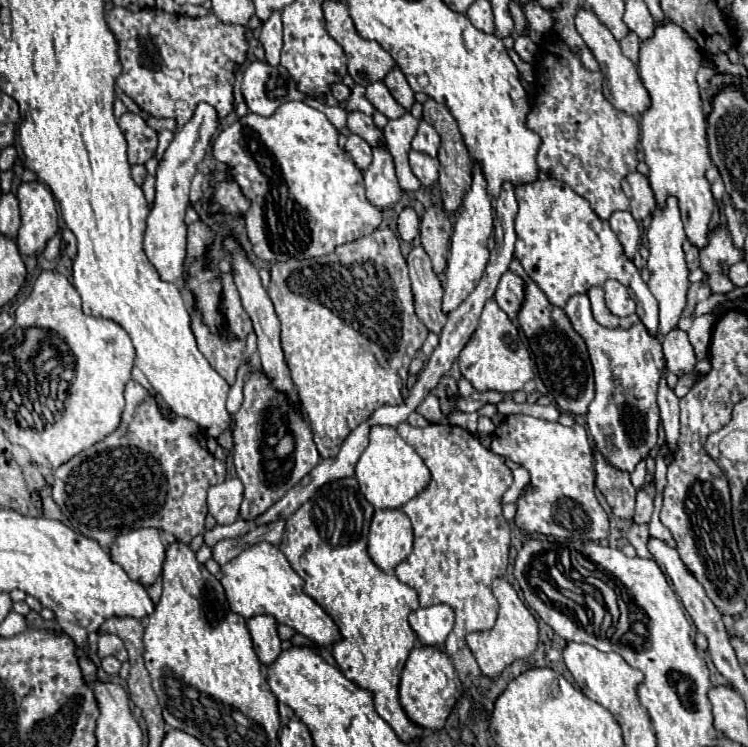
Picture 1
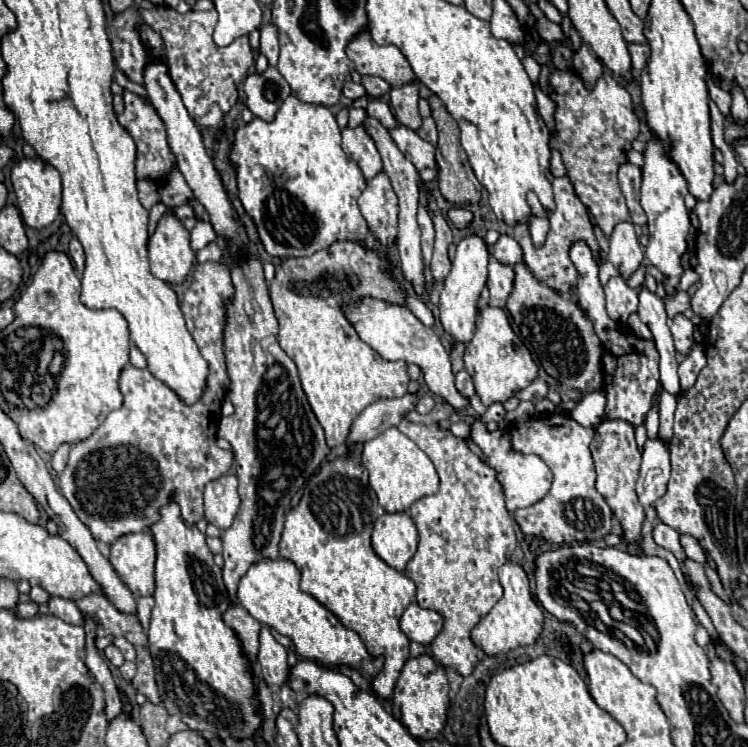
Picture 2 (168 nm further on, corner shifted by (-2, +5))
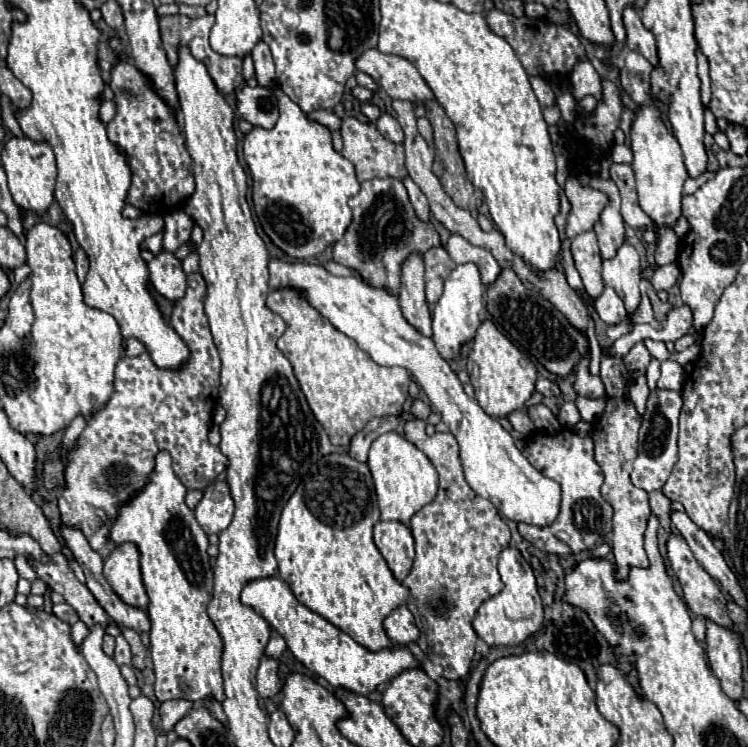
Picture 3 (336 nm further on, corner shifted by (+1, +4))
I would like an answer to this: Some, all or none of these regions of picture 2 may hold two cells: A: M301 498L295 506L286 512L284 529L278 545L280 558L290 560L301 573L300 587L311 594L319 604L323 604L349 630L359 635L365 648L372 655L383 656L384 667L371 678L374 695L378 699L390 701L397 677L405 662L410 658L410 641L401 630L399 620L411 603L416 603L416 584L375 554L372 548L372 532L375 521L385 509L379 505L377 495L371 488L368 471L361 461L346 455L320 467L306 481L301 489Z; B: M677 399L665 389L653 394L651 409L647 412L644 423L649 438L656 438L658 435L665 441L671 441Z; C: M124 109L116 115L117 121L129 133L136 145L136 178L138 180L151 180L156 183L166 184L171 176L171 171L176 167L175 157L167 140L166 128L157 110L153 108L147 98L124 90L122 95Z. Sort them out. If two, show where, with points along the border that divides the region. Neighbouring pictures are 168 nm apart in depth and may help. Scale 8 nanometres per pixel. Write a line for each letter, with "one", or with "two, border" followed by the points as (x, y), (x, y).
A: one
B: two, border (659, 392), (657, 403), (659, 414), (658, 434)
C: one

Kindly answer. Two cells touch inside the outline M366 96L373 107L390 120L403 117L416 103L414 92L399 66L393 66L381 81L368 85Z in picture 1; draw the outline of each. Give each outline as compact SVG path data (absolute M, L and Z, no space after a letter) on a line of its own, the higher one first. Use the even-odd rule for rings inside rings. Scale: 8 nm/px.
M393 66L393 69L391 69L382 80L385 85L387 85L394 99L398 101L404 109L410 110L411 106L416 103L414 92L409 86L404 73L399 69L399 66Z
M383 80L368 85L366 87L366 96L367 100L373 104L373 107L379 113L383 113L387 119L398 119L398 117L403 117L408 112L394 99Z

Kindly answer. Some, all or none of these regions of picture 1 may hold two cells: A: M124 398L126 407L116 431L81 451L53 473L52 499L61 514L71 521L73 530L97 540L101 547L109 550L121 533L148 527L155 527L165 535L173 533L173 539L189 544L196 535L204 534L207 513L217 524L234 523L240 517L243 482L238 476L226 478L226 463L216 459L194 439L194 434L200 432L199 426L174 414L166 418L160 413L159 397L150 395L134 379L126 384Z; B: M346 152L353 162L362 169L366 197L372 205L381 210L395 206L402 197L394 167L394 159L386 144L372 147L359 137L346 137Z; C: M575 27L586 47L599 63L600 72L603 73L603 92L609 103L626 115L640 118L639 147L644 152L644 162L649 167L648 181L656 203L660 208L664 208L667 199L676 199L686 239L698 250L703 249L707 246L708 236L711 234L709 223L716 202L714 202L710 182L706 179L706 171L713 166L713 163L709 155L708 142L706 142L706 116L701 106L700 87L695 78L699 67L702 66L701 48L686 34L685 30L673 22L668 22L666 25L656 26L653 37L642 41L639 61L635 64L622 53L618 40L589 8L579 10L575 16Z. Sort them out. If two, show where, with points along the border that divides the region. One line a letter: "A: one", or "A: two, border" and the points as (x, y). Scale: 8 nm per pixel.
A: two, border (226, 478), (220, 483), (213, 484), (207, 490), (206, 505), (208, 512)
B: two, border (372, 148), (371, 161), (362, 170)
C: two, border (636, 64), (641, 84), (649, 95), (649, 107), (641, 117)

